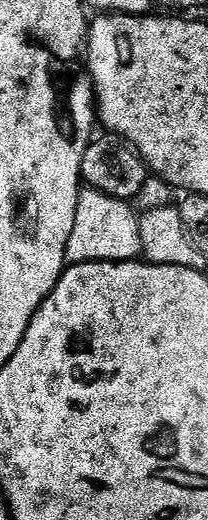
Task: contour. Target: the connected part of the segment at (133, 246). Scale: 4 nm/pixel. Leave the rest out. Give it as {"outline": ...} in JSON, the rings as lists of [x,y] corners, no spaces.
{"outline":[[[82,189],[75,212],[75,228],[71,228],[65,249],[66,263],[132,262],[140,254],[140,224],[134,207],[98,190]]]}

